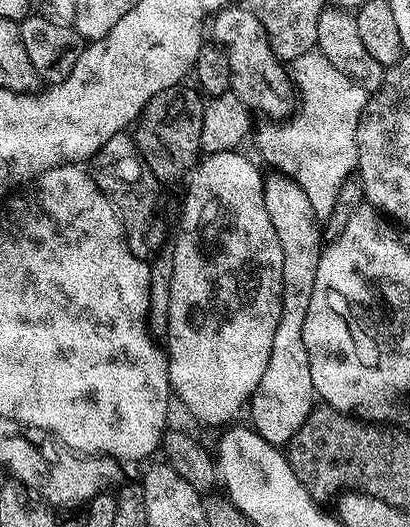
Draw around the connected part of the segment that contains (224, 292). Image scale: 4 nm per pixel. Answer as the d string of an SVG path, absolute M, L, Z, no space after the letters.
M241 150L223 153L211 153L198 159L188 173L189 189L185 192L186 208L181 212L181 229L177 232L177 241L171 245L173 253L173 273L171 274L171 306L169 307L169 334L167 337L167 367L169 386L174 397L181 399L181 404L197 420L205 424L228 425L241 412L241 407L253 399L253 391L267 370L271 358L271 342L275 342L275 330L281 317L281 287L283 286L283 250L279 246L279 234L271 224L271 214L267 214L265 201L265 181L260 172Z

